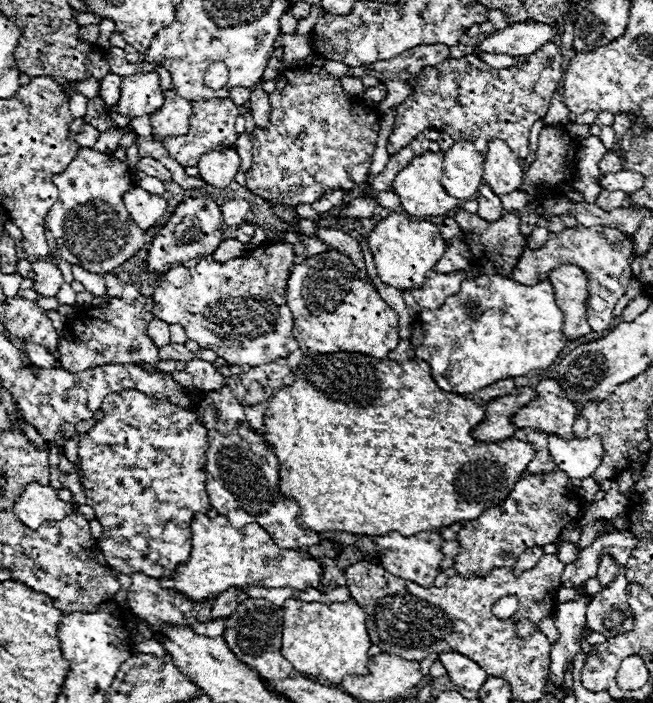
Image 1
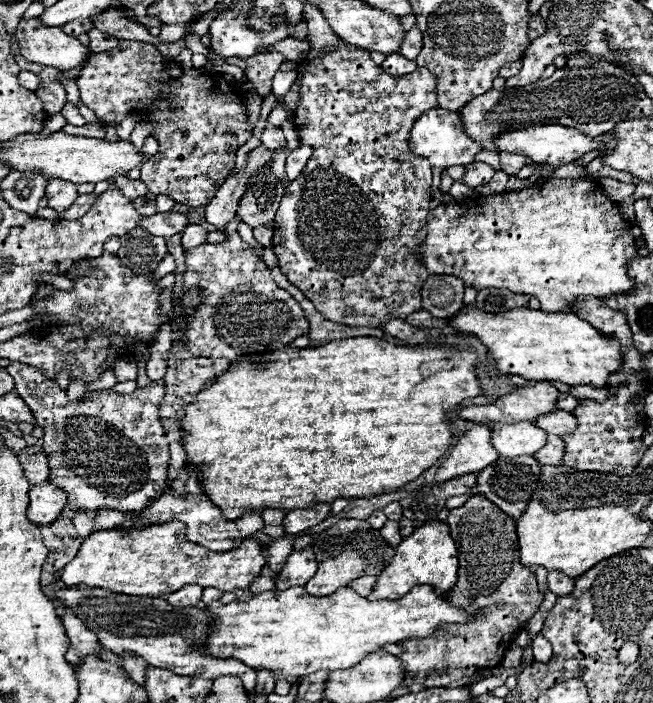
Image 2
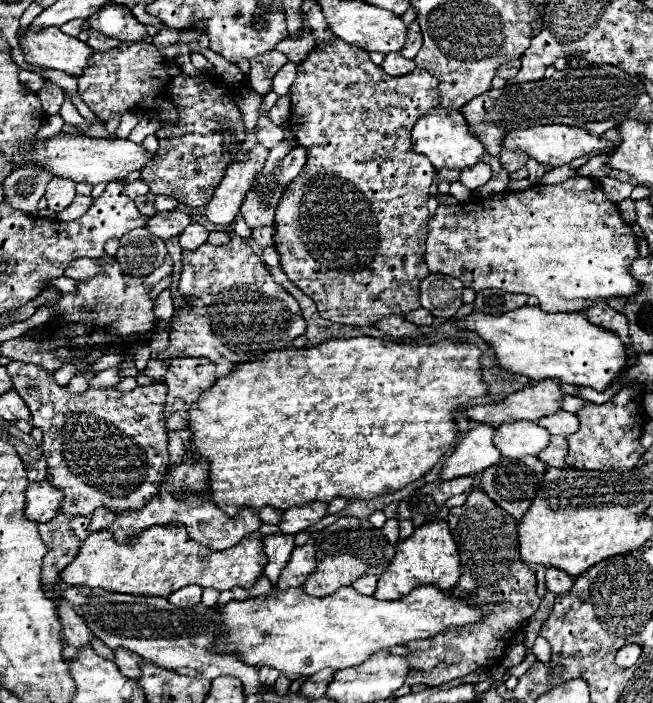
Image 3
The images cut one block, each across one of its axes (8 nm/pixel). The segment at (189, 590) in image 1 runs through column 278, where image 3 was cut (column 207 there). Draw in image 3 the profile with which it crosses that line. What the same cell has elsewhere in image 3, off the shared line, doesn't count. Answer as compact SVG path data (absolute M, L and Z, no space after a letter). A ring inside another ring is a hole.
M180 524L150 526L140 534L132 536L128 542L116 542L116 538L106 532L92 532L80 546L76 558L60 572L60 580L68 586L84 584L90 588L104 588L118 594L134 596L160 596L180 590L188 584L198 584L202 588L232 590L236 586L248 588L256 578L262 576L266 566L264 544L254 538L244 538L238 546L228 550L210 550L188 538L186 528Z

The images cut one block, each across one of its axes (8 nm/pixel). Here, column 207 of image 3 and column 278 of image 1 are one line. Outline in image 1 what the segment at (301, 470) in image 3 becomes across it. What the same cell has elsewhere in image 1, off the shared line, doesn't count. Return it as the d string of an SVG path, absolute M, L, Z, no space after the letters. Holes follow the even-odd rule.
M340 352L340 354L314 354L304 356L300 366L294 372L294 384L284 386L278 390L264 416L264 440L274 448L278 462L280 462L280 492L286 496L292 496L298 506L298 524L306 530L314 532L348 532L348 534L366 534L366 536L382 536L388 532L400 532L402 536L414 536L418 532L432 532L446 526L452 526L456 522L470 522L478 518L482 512L500 506L500 502L506 500L506 496L512 492L514 484L522 478L528 464L534 460L534 446L530 442L522 440L510 440L510 442L498 442L494 446L484 444L476 438L472 438L472 428L476 428L486 416L484 406L476 406L472 400L466 400L460 394L444 392L436 386L436 382L430 376L430 366L422 360L410 360L410 362L394 362L394 360L378 360L374 356L358 354L358 352Z

